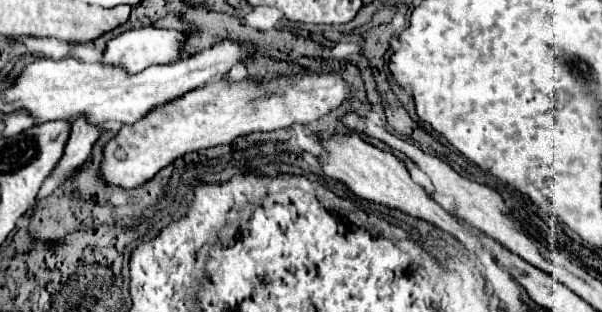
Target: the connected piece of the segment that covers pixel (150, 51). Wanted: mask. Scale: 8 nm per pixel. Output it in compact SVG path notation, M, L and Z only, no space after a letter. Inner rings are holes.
M153 26L128 30L108 41L102 61L108 65L122 65L128 73L140 73L150 65L176 61L182 53L181 47L185 38L185 34L181 31L159 29Z

